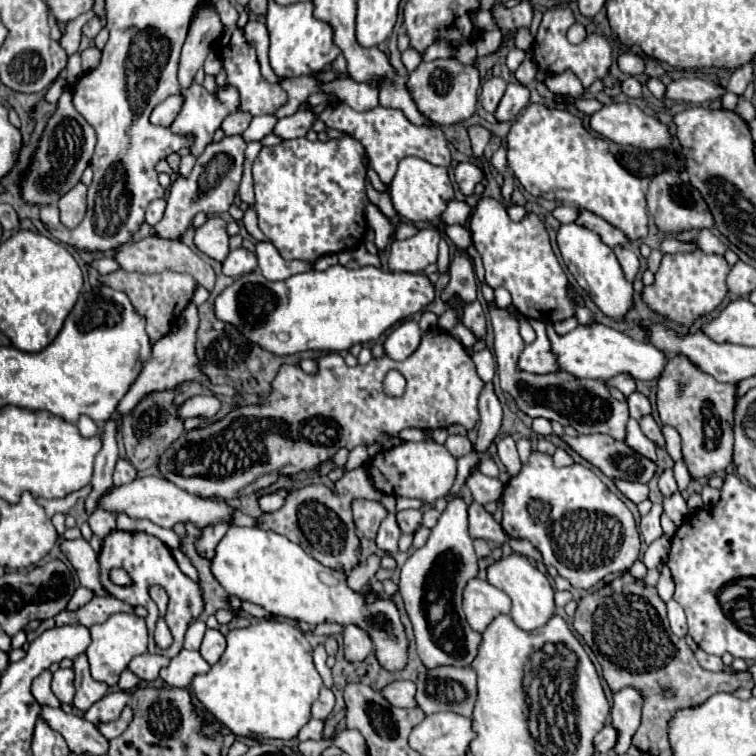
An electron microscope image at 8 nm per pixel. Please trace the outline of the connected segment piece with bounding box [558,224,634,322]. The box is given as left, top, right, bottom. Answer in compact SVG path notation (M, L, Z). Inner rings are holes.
M562 224L560 226L558 246L560 246L564 264L568 266L570 274L574 276L578 286L592 298L592 302L600 308L600 312L616 322L624 320L626 314L634 306L634 290L632 290L632 284L624 278L622 268L620 268L618 260L614 258L612 248L602 244L594 232L582 228L578 224Z

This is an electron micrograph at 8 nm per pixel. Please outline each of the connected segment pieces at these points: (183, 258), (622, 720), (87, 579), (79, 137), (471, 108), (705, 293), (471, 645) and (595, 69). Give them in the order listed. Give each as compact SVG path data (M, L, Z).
M148 236L140 242L128 242L126 246L118 248L116 254L118 264L122 270L130 272L142 272L142 274L152 274L152 272L164 272L164 270L174 270L174 272L186 272L190 274L200 286L204 286L208 292L214 288L214 270L210 264L206 264L202 258L198 258L184 242L180 240L170 240L170 238L160 238L160 236Z
M626 688L614 692L612 726L618 732L618 740L614 746L616 754L624 754L630 748L632 736L640 726L640 706L642 706L642 696L638 694L638 690Z
M58 536L58 544L60 544L64 556L68 558L68 562L72 564L80 584L84 588L90 588L96 596L104 596L106 590L102 590L102 584L100 584L98 554L90 548L90 544L84 538L64 540L62 536Z
M66 86L62 98L58 100L56 112L48 118L44 136L40 140L40 150L36 162L28 168L28 174L22 178L22 198L28 204L54 204L58 202L74 184L80 182L82 172L90 164L94 154L94 128L78 114L72 104L72 88Z
M438 58L434 62L422 62L410 74L406 86L426 118L434 124L456 124L468 120L476 112L480 72L476 64L462 64L458 58Z
M700 248L688 254L666 254L658 272L654 274L654 284L644 286L642 300L644 304L654 310L656 314L690 328L696 318L704 318L706 314L714 312L728 294L726 276L730 272L728 262L724 256L718 254L704 254Z
M456 496L448 500L448 508L442 512L438 524L432 528L432 534L428 542L414 550L414 554L406 560L400 572L400 594L406 604L406 612L412 620L414 626L414 636L416 636L416 650L422 660L422 664L432 670L438 666L456 666L456 668L466 668L474 662L478 656L478 646L482 642L482 634L472 630L466 622L466 616L462 612L462 590L470 578L478 574L478 558L474 554L472 538L468 534L468 504Z
M554 8L554 10L546 10L542 16L542 24L538 28L538 34L534 38L534 54L536 54L536 62L544 72L564 72L564 70L572 70L582 84L588 88L594 80L602 80L610 74L610 66L612 66L612 46L604 36L588 36L584 42L580 44L570 44L566 40L566 30L574 24L574 16L570 12L570 8Z

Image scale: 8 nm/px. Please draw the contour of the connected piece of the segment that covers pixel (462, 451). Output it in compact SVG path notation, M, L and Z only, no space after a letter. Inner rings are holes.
M452 434L452 436L448 436L448 440L446 440L446 448L450 450L450 454L452 454L454 458L458 458L458 456L466 456L466 454L472 452L472 442L468 440L468 436Z

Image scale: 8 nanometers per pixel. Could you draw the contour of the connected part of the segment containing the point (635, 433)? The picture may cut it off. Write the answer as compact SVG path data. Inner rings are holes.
M628 420L628 426L626 426L626 440L624 440L632 450L636 450L638 454L650 458L650 460L656 460L656 446L642 434L640 426L636 420Z

